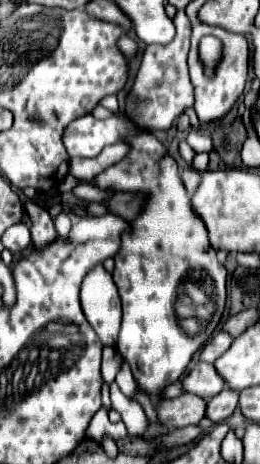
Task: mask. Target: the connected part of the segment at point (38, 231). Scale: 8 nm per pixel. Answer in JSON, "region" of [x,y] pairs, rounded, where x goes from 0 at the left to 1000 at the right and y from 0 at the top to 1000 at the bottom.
{"region":[[[104,433],[96,438],[96,459],[119,472],[127,532],[165,532],[165,528],[196,524],[219,511],[219,498],[204,489],[204,476],[196,476],[181,450],[165,450],[158,442],[142,442],[135,433]]]}

